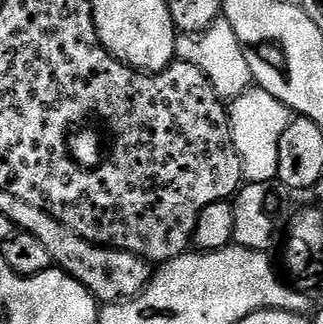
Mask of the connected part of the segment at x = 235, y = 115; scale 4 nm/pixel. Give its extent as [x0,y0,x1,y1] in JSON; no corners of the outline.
[228,88,292,183]

